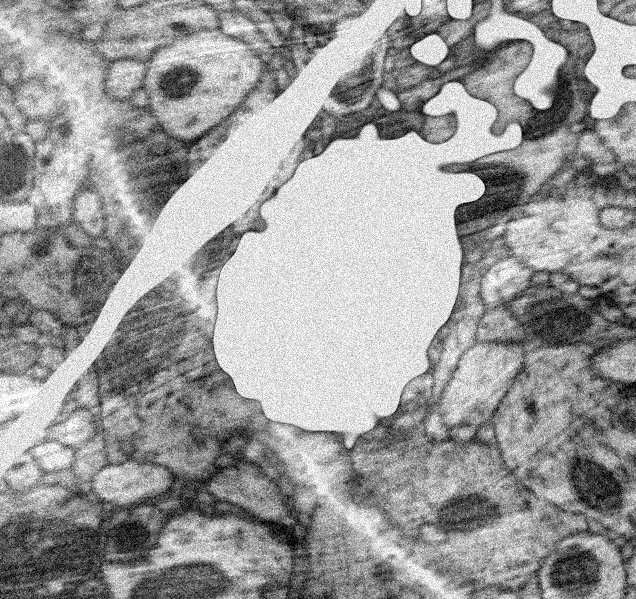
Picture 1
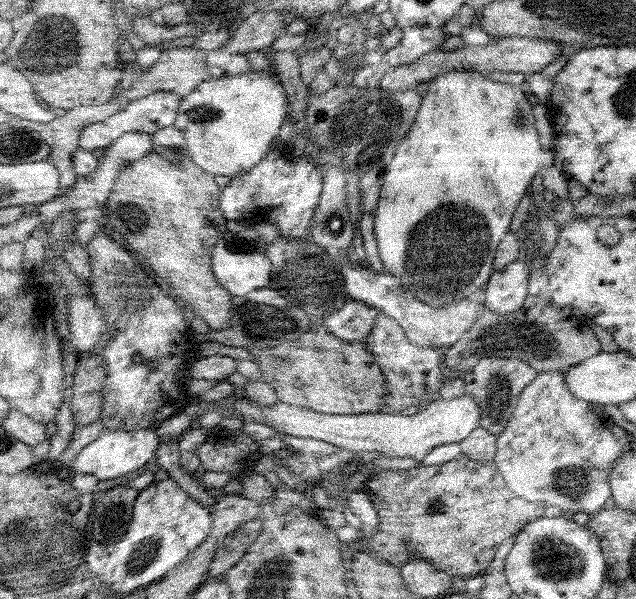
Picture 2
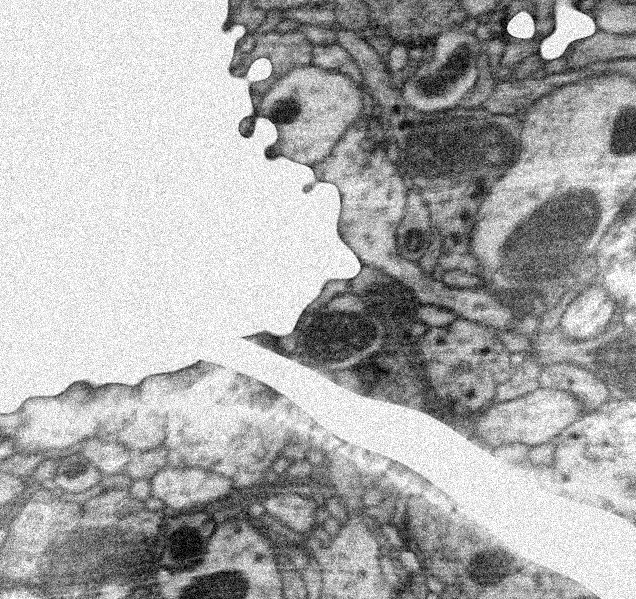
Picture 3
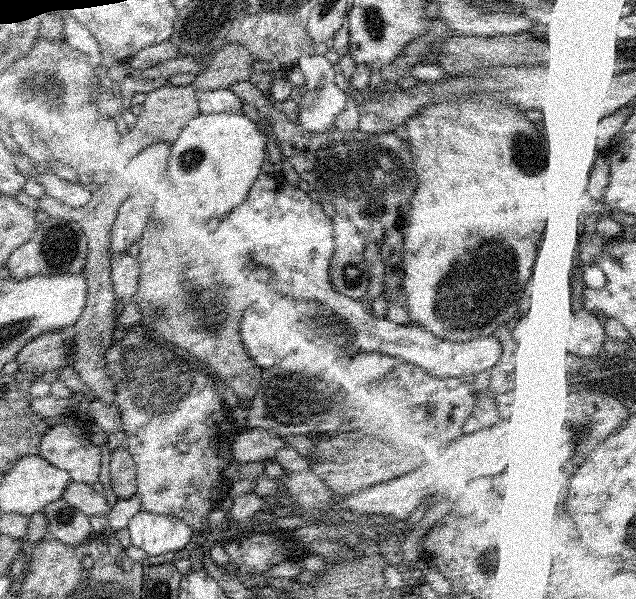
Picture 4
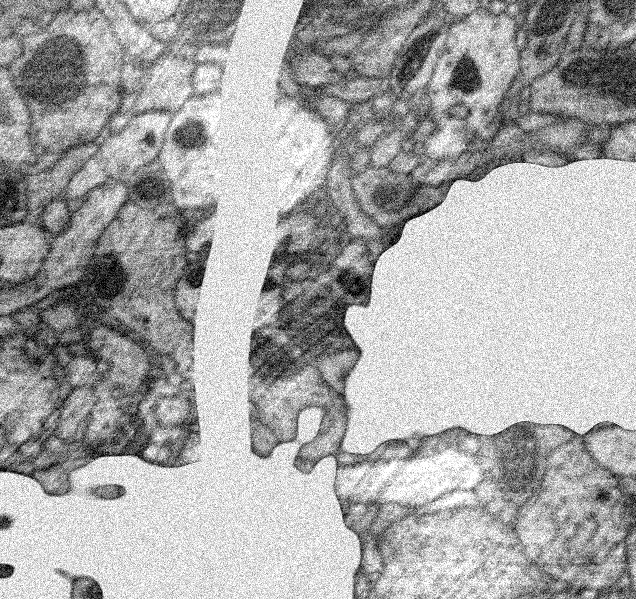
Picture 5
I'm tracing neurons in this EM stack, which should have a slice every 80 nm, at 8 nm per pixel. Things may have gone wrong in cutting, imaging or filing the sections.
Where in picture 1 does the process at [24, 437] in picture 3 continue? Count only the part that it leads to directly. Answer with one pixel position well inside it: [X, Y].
[4, 397]

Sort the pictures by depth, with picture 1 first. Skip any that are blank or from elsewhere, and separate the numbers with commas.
1, 3, 4, 2, 5

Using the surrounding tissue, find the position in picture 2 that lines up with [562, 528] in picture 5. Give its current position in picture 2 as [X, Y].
[542, 456]

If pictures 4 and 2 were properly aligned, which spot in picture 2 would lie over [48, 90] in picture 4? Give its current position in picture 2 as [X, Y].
[59, 32]

